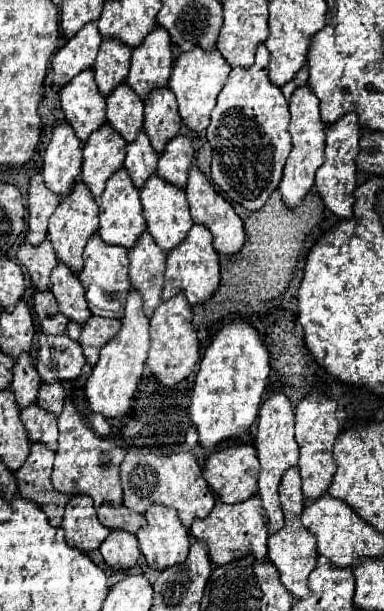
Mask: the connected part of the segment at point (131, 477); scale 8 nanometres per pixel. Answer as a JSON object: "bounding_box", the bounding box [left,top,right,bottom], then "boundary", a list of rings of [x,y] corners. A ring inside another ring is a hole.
{"bounding_box":[121,448,215,528],"boundary":[[[129,448],[125,454],[125,460],[121,462],[121,482],[123,482],[123,504],[135,512],[145,512],[149,504],[165,504],[171,506],[179,512],[181,522],[189,528],[195,518],[205,518],[213,504],[215,504],[215,494],[207,486],[205,478],[201,476],[201,468],[191,452],[175,452],[175,454],[159,454],[151,452],[149,448]]]}

